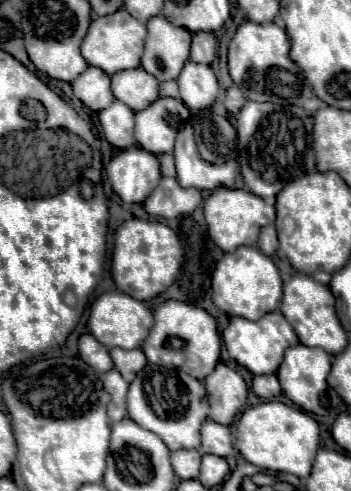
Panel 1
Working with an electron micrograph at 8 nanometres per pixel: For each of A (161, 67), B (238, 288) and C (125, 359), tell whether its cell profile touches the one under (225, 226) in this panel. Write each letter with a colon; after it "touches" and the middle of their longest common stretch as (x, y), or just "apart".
A: apart
B: touches (237, 247)
C: apart

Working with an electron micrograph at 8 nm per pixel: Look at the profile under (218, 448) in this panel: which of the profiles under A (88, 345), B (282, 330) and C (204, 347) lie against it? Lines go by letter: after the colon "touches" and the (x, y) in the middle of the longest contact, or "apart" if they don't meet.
A: apart
B: apart
C: apart

